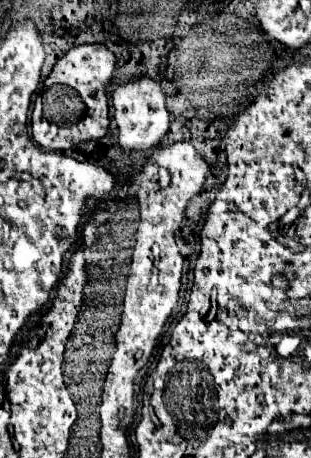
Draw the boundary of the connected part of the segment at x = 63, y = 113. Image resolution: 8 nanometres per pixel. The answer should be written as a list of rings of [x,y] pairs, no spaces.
[[[81,44],[81,46],[73,46],[71,50],[67,50],[65,56],[59,58],[57,64],[53,66],[49,78],[45,80],[45,90],[43,90],[41,96],[37,96],[37,100],[35,100],[35,110],[33,110],[33,114],[31,114],[31,132],[33,132],[33,140],[35,140],[37,144],[41,144],[45,150],[69,150],[69,148],[75,148],[75,146],[79,146],[79,144],[83,144],[83,142],[91,142],[91,140],[101,140],[101,138],[105,138],[105,134],[109,132],[107,86],[109,86],[109,82],[113,80],[115,70],[117,70],[117,56],[115,56],[111,50],[107,50],[103,44]]]

